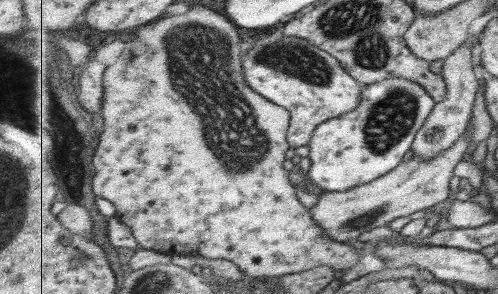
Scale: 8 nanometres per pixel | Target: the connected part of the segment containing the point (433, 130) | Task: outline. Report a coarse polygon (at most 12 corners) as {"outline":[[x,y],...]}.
{"outline":[[465,42],[445,59],[447,98],[438,102],[412,148],[437,158],[465,133],[481,81]]}

